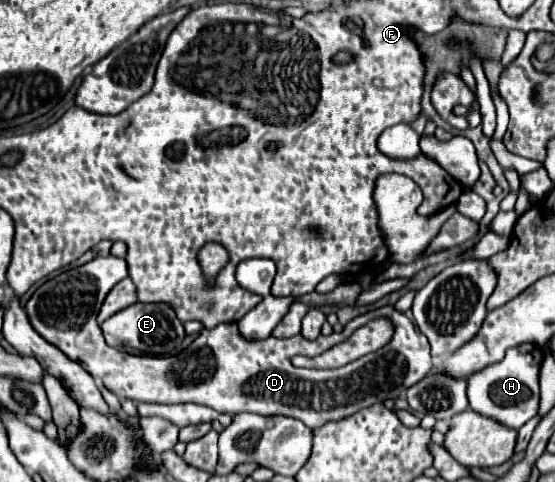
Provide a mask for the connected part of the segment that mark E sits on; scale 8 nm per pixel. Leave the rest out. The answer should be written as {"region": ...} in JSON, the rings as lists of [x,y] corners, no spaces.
{"region":[[[134,303],[106,319],[102,333],[110,347],[134,347],[150,355],[170,355],[184,339],[184,327],[168,303]]]}

